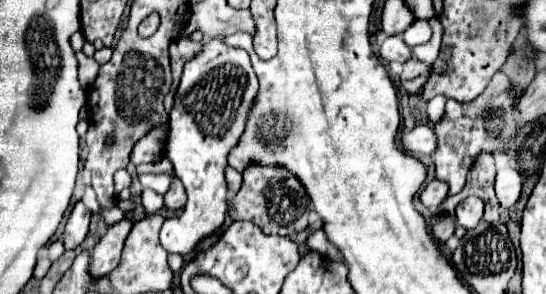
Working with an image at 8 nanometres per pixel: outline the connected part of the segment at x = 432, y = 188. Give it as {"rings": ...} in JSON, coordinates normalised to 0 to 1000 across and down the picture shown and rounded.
{"rings":[[[789,612],[778,646],[771,653],[767,680],[786,707],[786,714],[797,714],[815,673],[819,673],[819,653],[822,653],[822,626],[808,619],[808,612]]]}

